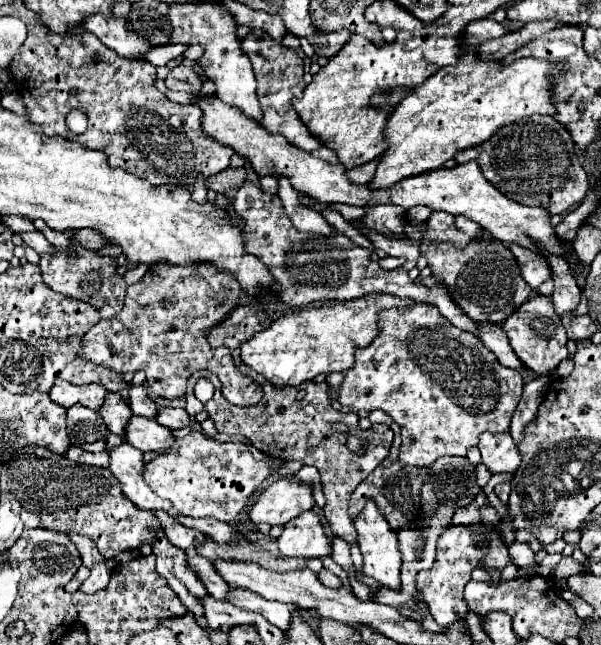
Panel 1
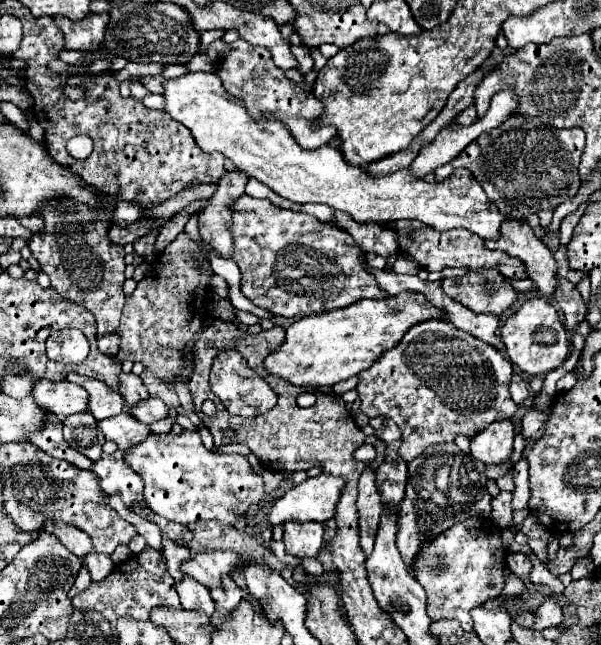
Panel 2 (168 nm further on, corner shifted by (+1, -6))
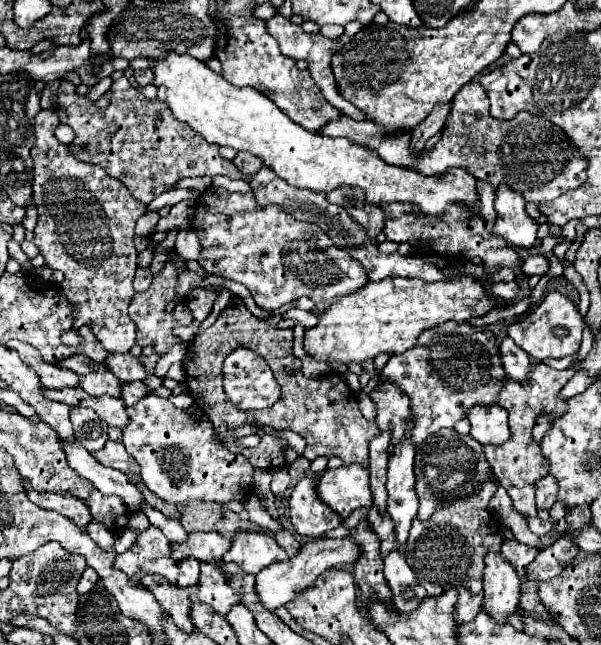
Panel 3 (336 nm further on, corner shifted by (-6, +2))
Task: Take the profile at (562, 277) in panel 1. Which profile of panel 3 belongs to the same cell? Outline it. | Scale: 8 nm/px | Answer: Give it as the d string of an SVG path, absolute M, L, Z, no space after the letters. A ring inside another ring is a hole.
M498 186L496 190L496 222L492 232L496 236L502 236L506 242L518 246L518 248L534 248L536 246L536 232L538 224L526 214L526 202L524 198L508 188L508 186Z

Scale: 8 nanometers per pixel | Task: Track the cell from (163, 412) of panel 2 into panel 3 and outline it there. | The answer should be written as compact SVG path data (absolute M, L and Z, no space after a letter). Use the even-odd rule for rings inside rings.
M122 382L120 398L126 402L126 406L132 406L136 400L144 398L144 394L148 394L148 386L144 382Z

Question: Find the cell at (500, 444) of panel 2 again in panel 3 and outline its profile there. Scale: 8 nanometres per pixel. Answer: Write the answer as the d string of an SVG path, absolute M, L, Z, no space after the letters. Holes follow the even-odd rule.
M492 404L492 406L472 406L466 412L472 430L470 434L480 444L504 444L510 438L508 428L508 414L504 408Z

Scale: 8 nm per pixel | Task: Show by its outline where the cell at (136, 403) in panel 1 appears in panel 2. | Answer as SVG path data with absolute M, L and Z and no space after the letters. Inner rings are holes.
M121 374L119 376L119 394L123 396L127 408L133 408L135 404L139 404L143 400L149 400L145 384L135 374Z

